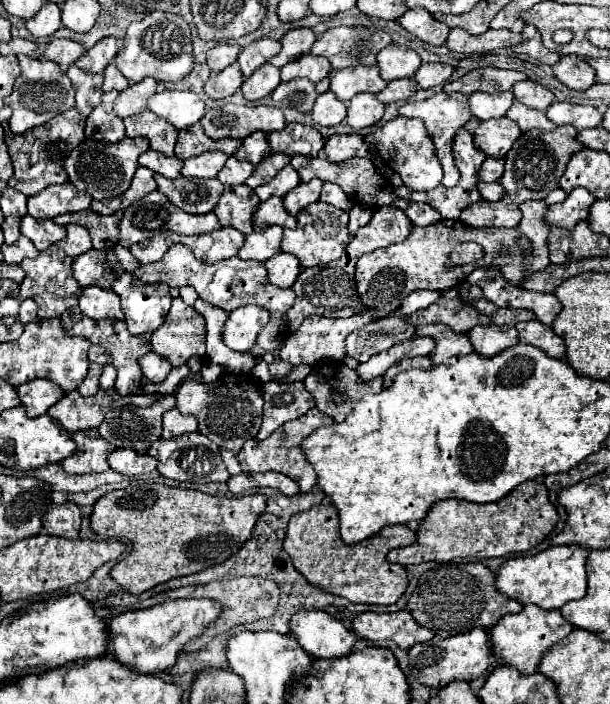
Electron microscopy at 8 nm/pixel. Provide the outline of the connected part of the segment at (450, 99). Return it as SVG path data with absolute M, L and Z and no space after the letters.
M438 93L430 99L424 99L424 101L412 101L412 103L406 103L398 109L398 113L402 117L418 117L424 121L432 141L434 141L434 147L436 147L436 157L444 169L444 177L442 177L442 187L454 187L460 179L460 173L454 165L454 159L452 159L452 139L456 135L456 131L460 127L464 127L468 123L468 119L472 117L470 113L470 105L468 105L468 97L466 95L460 95L460 93Z

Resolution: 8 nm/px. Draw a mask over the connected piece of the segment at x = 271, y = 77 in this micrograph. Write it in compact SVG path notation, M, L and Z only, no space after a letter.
M264 63L248 79L244 79L240 89L246 101L258 101L268 97L278 85L280 85L280 69L270 63Z

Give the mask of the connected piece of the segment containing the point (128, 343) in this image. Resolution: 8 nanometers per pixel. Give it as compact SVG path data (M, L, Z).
M72 307L70 311L66 311L66 315L62 315L62 327L66 329L68 335L82 335L82 337L88 337L94 345L104 347L104 351L112 357L112 365L118 369L114 391L118 391L120 395L138 395L142 391L142 371L140 371L140 365L138 365L138 359L152 349L150 347L152 333L132 335L132 333L128 333L124 321L116 321L116 319L114 321L112 319L94 321L94 319L82 315L78 311L78 307Z

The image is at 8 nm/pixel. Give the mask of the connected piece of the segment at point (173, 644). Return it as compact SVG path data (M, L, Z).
M174 599L148 609L128 611L108 621L110 647L108 655L128 665L132 671L158 675L174 667L186 643L200 637L204 629L222 615L222 605L216 599Z

